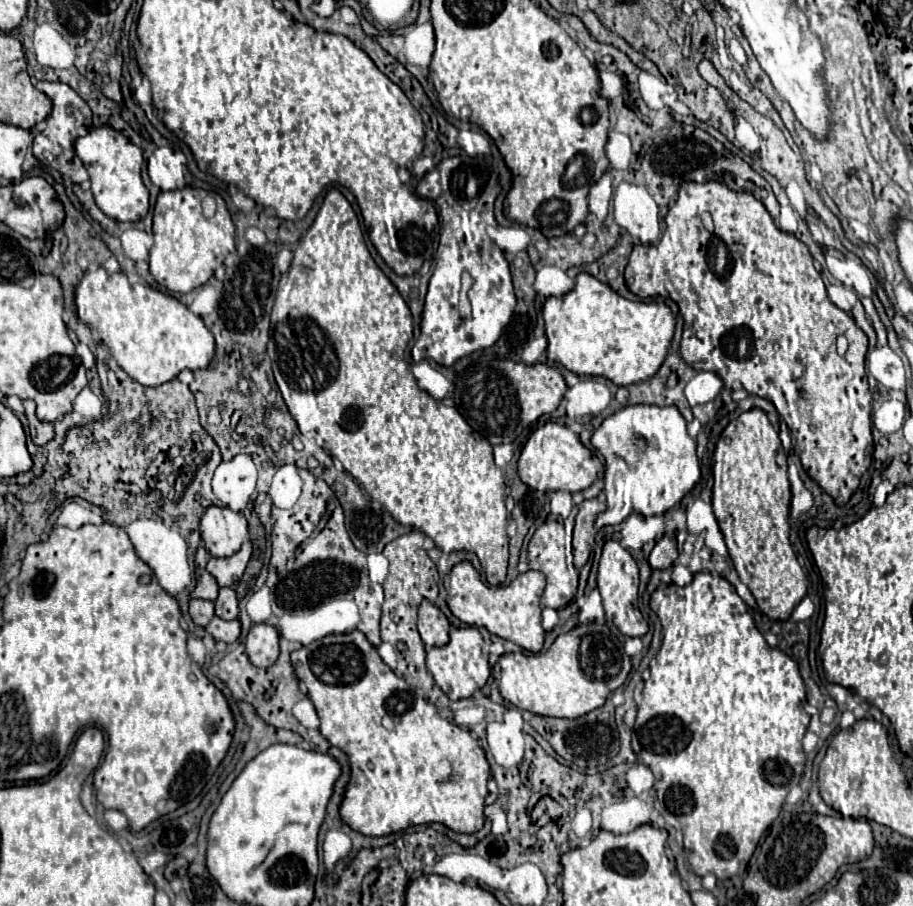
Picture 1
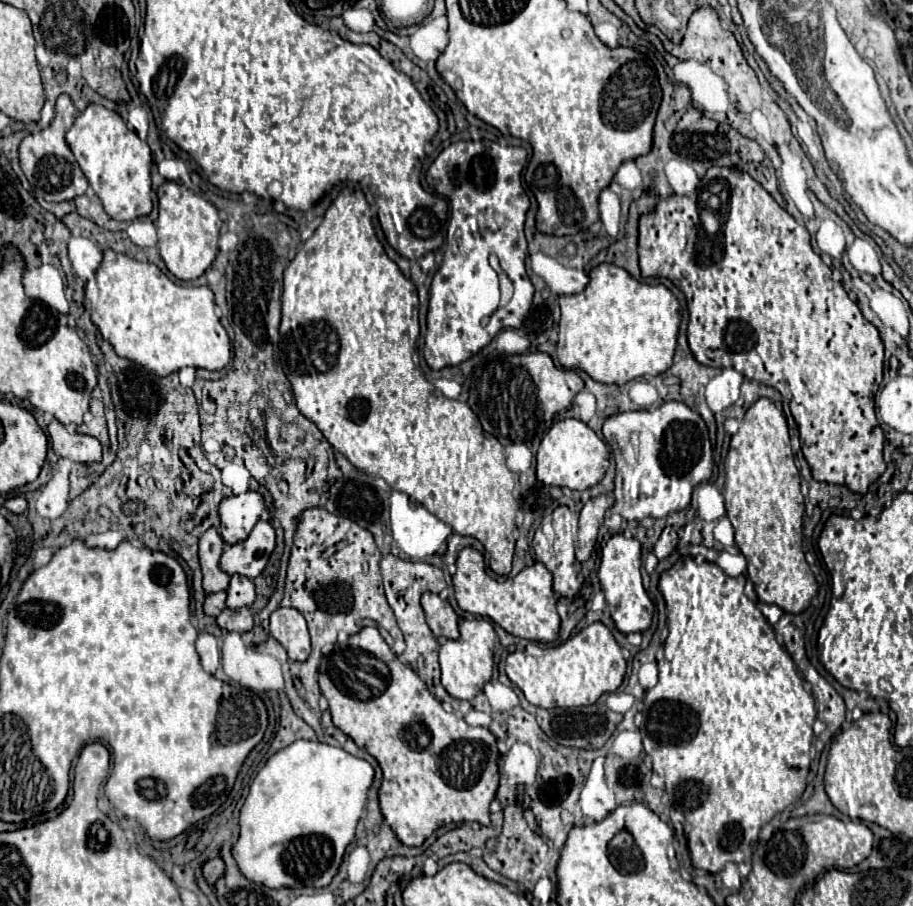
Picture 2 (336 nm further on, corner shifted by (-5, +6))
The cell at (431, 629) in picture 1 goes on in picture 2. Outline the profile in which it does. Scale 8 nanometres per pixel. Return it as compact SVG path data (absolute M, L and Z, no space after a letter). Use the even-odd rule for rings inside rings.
M423 593L421 605L427 617L427 625L431 627L435 637L447 637L447 639L457 639L459 629L457 629L457 613L449 605L449 601L443 601L435 593Z

